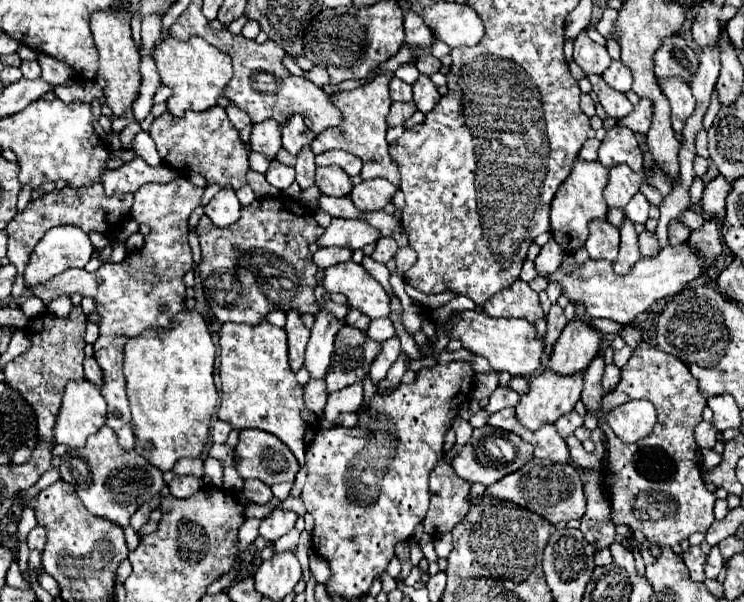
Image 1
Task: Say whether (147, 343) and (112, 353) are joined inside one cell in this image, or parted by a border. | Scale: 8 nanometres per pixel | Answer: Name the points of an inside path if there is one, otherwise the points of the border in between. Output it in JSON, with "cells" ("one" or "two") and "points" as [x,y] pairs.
{"cells":"two","points":[[133,430],[123,373],[124,348],[130,340],[136,339],[145,331],[162,331],[163,329],[171,328],[171,321],[180,312],[187,310]]}

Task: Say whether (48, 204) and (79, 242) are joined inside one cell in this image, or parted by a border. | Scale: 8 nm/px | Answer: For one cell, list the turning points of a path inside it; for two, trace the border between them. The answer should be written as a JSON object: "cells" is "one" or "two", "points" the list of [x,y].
{"cells":"two","points":[[25,287],[24,272],[29,264],[31,253],[34,251],[36,244],[42,239],[42,236],[50,228],[69,224],[77,226],[89,235]]}

